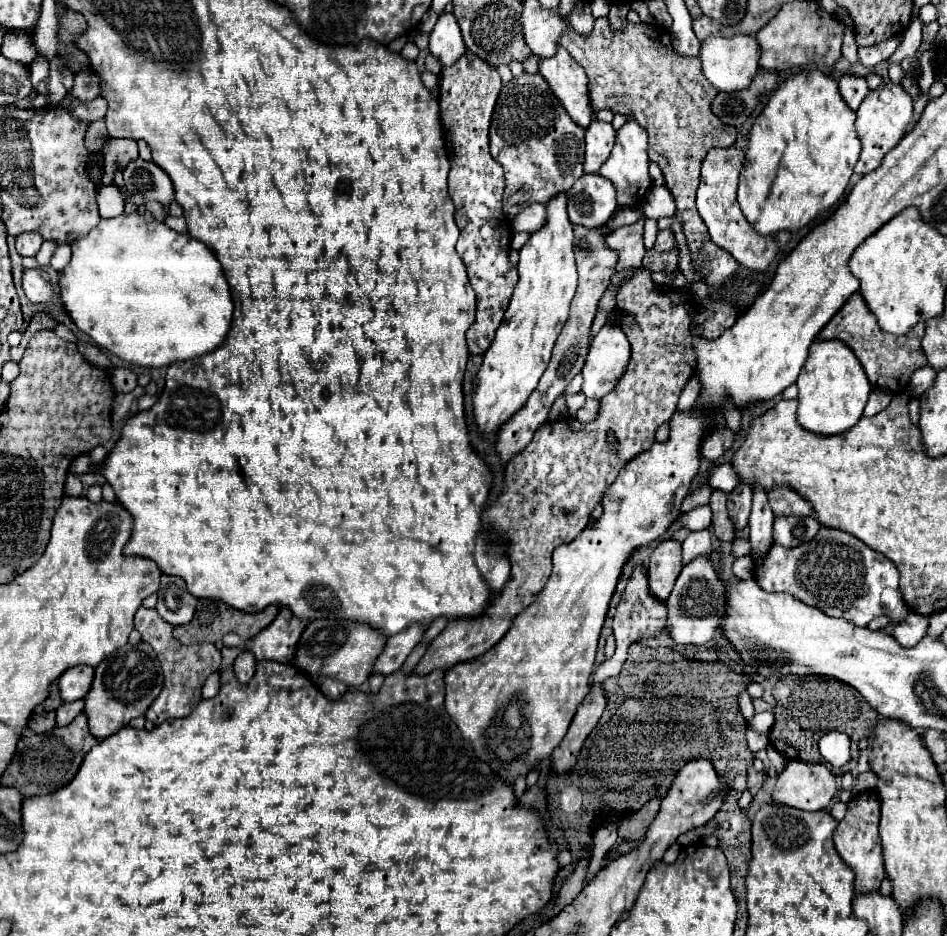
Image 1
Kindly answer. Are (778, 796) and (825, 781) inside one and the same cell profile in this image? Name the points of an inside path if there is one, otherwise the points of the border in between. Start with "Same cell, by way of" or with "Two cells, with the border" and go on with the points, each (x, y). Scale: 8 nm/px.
Same cell, by way of (802, 794)

